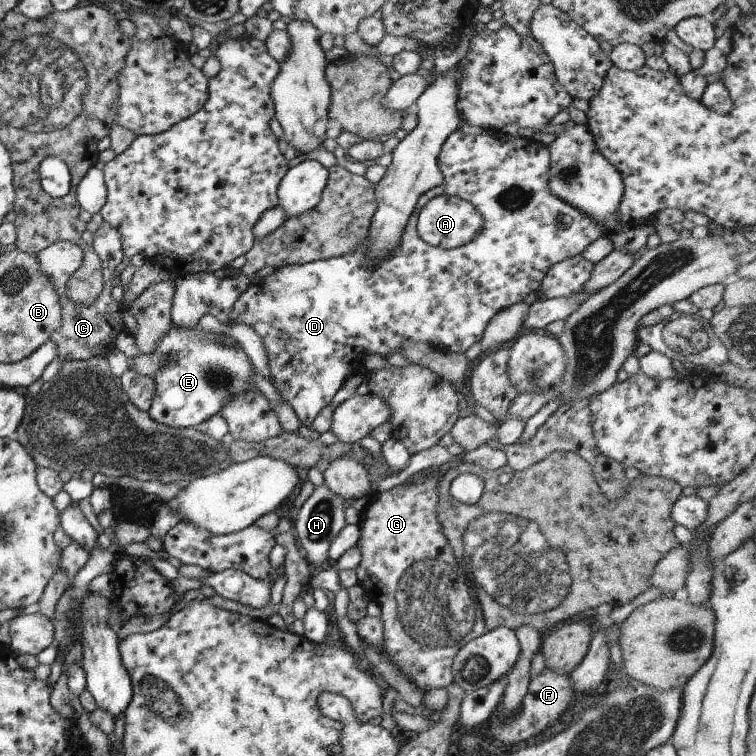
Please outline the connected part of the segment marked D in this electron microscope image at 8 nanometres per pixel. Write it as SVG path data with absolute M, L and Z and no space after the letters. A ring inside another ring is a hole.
M459 130L453 131L447 135L442 142L439 154L437 155L437 166L441 171L443 180L439 186L424 192L417 201L413 212L409 215L405 225L399 246L392 255L379 265L369 263L366 260L366 240L350 255L327 259L326 261L313 261L303 263L302 265L285 265L275 269L270 275L263 277L249 284L248 287L236 298L236 302L230 308L228 322L231 326L234 322L243 322L251 326L255 334L259 336L261 344L267 355L267 368L269 368L271 380L274 380L274 388L278 391L286 404L291 406L295 416L297 416L302 426L309 426L313 418L319 414L321 408L329 404L331 398L348 376L348 372L357 371L357 366L367 354L379 354L385 358L394 352L400 352L400 346L405 339L427 343L434 350L445 350L451 352L465 352L471 344L479 341L482 337L487 321L498 311L507 308L515 303L521 303L524 296L535 293L538 290L539 282L543 275L549 270L551 265L556 262L569 258L573 255L579 255L584 248L593 242L599 236L604 234L604 228L600 227L595 221L592 221L588 214L582 213L573 205L567 204L563 199L557 198L548 187L548 168L550 165L550 156L547 146L535 141L532 138L499 138L499 136L490 135L469 135L462 134ZM447 195L450 197L459 197L470 202L483 217L481 232L467 244L454 249L445 249L425 244L416 233L416 220L418 212L423 205L433 197Z

